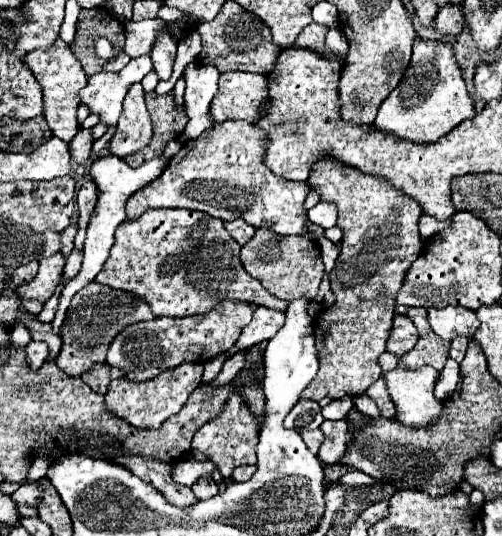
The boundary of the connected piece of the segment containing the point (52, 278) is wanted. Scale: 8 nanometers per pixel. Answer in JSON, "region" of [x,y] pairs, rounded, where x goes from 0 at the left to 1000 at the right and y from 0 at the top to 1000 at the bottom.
{"region":[[[108,474],[100,481],[80,485],[80,500],[76,500],[76,511],[68,515],[68,522],[32,537],[32,549],[40,556],[68,556],[84,567],[96,563],[120,526],[127,493],[131,493],[131,485],[124,474]]]}

